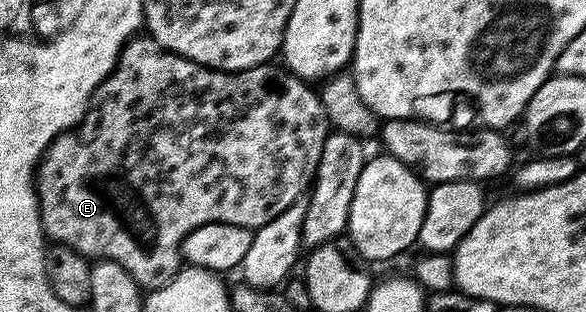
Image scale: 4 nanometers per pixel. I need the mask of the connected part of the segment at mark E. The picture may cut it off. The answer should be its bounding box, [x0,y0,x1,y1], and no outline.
[35,36,329,291]

